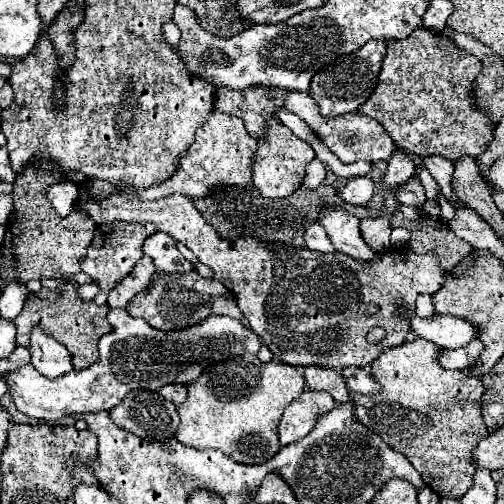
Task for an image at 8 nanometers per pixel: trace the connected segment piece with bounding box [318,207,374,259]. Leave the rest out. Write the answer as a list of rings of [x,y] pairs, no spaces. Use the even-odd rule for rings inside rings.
[[[326,207],[318,215],[318,223],[326,229],[328,237],[332,239],[332,245],[336,251],[342,251],[356,259],[372,259],[374,251],[368,249],[360,235],[360,221],[352,213],[338,209],[338,207]]]

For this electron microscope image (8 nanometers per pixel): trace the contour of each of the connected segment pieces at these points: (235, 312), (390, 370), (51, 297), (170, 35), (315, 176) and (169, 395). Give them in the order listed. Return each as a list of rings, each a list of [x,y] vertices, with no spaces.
[[[228,293],[226,295],[214,295],[214,297],[210,297],[210,311],[214,315],[228,315],[228,317],[244,321],[244,317],[242,317],[234,297],[230,297]]]
[[[422,337],[386,349],[372,363],[372,377],[382,385],[382,391],[352,395],[350,399],[356,405],[356,419],[406,455],[430,489],[440,497],[462,497],[472,487],[472,473],[476,471],[472,451],[488,437],[480,403],[482,381],[464,371],[444,371],[440,367],[442,351]]]
[[[70,283],[64,285],[62,291],[48,291],[44,287],[26,299],[22,313],[14,319],[14,325],[18,329],[16,345],[30,347],[30,333],[38,325],[40,329],[44,329],[44,333],[48,333],[50,337],[54,337],[58,343],[62,343],[68,349],[68,353],[72,357],[72,365],[76,371],[86,369],[98,357],[98,349],[96,349],[98,339],[104,333],[108,333],[108,329],[110,329],[110,325],[106,321],[108,309],[110,309],[108,305],[98,307],[94,301],[88,301],[88,303],[80,301],[78,293],[74,291],[74,287]]]
[[[168,21],[168,23],[162,27],[162,37],[164,37],[164,41],[166,41],[168,45],[176,47],[176,45],[178,45],[178,39],[180,39],[180,31],[172,25],[172,21]]]
[[[314,159],[308,167],[306,167],[306,177],[304,177],[304,187],[306,189],[316,189],[322,181],[324,181],[324,177],[326,177],[326,165],[322,163],[322,161],[318,161],[318,159]]]
[[[164,385],[160,389],[160,395],[178,407],[186,401],[186,387],[184,385]]]

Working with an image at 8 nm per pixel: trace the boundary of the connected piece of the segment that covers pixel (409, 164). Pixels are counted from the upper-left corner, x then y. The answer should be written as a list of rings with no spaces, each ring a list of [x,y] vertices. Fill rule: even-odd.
[[[400,151],[398,155],[392,155],[382,184],[386,189],[394,189],[404,185],[412,175],[414,175],[414,159]]]

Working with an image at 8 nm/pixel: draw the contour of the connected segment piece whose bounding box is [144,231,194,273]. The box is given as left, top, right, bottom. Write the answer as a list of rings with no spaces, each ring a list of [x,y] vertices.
[[[156,231],[144,241],[144,253],[152,257],[156,267],[166,273],[188,273],[194,267],[176,249],[176,241],[162,231]]]

